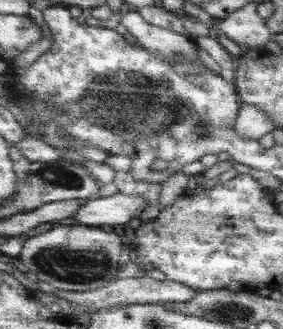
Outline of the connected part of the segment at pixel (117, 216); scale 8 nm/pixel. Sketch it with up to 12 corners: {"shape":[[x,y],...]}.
{"shape":[[93,198],[73,216],[79,226],[125,226],[145,198]]}

